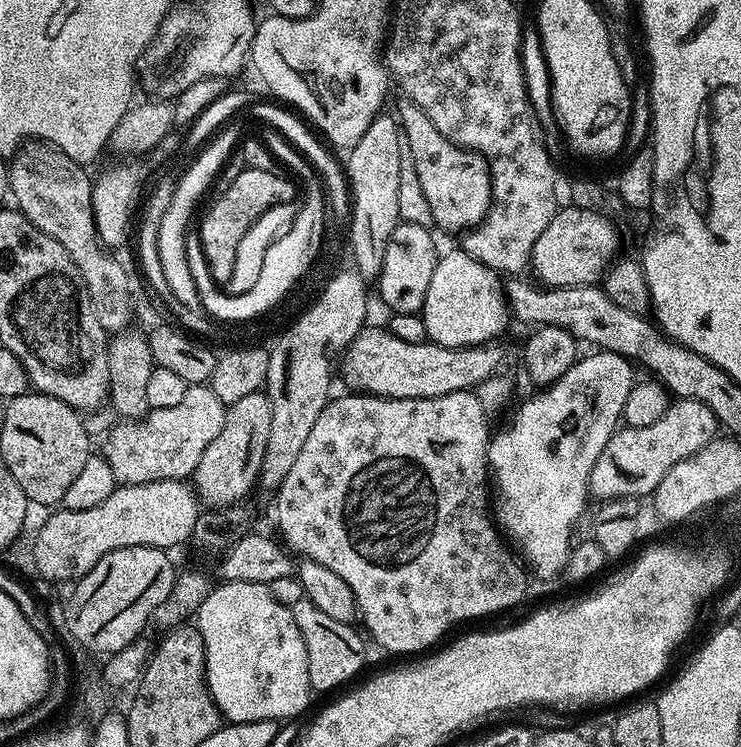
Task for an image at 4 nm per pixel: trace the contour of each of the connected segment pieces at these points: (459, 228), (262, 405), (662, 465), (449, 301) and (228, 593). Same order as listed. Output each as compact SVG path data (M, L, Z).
M404 98L401 101L398 123L401 133L410 142L414 170L418 170L418 182L422 182L426 202L430 202L433 225L457 234L475 228L486 218L488 207L492 205L492 174L487 162L480 153L450 143L413 100Z
M263 391L246 394L246 398L238 398L238 402L227 405L222 430L218 430L210 446L202 450L202 458L198 458L198 466L190 477L201 505L219 510L241 503L244 495L257 487L269 438L270 402Z
M673 399L666 414L654 422L654 426L621 427L606 442L606 450L598 454L594 470L590 470L588 490L600 502L623 501L625 498L651 497L658 482L670 474L678 462L698 454L702 446L717 439L718 421L716 413L697 400Z
M463 250L448 252L445 256L443 253L437 259L422 315L428 340L447 348L469 348L495 341L510 321L501 277Z
M237 580L217 583L194 613L194 623L204 643L204 677L208 692L227 723L245 724L263 720L283 722L307 710L314 693L306 662L306 642L302 642L302 630L298 630L298 622L294 622L291 607L278 602L267 584Z

